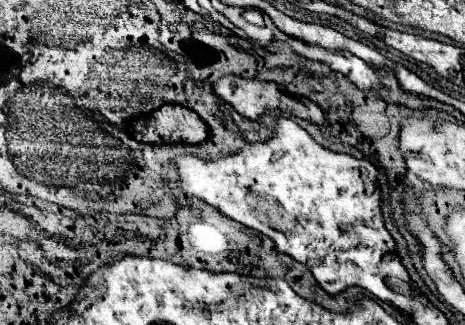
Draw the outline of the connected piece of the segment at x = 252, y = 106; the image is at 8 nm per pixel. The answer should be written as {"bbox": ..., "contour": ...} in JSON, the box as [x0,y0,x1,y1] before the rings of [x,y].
{"bbox":[214,75,328,127],"contour":[[[228,75],[228,77],[222,77],[216,85],[214,85],[214,93],[220,95],[222,101],[230,103],[240,115],[252,119],[252,121],[260,121],[262,115],[266,111],[274,111],[274,109],[280,109],[284,113],[290,113],[294,117],[300,117],[304,121],[310,121],[318,127],[328,127],[328,117],[324,115],[324,111],[312,103],[310,99],[302,99],[298,101],[296,97],[288,95],[282,87],[278,87],[276,83],[266,83],[266,81],[256,81],[256,79],[242,79],[242,77],[236,77],[236,75]]]}

